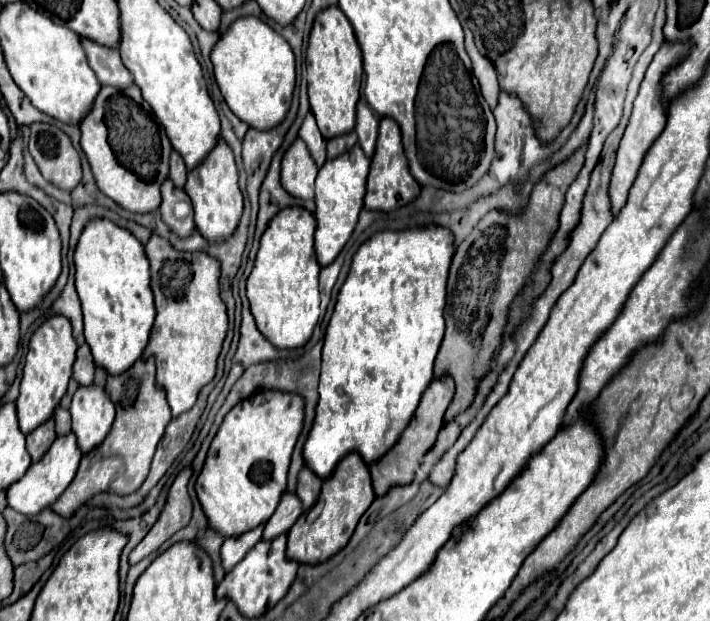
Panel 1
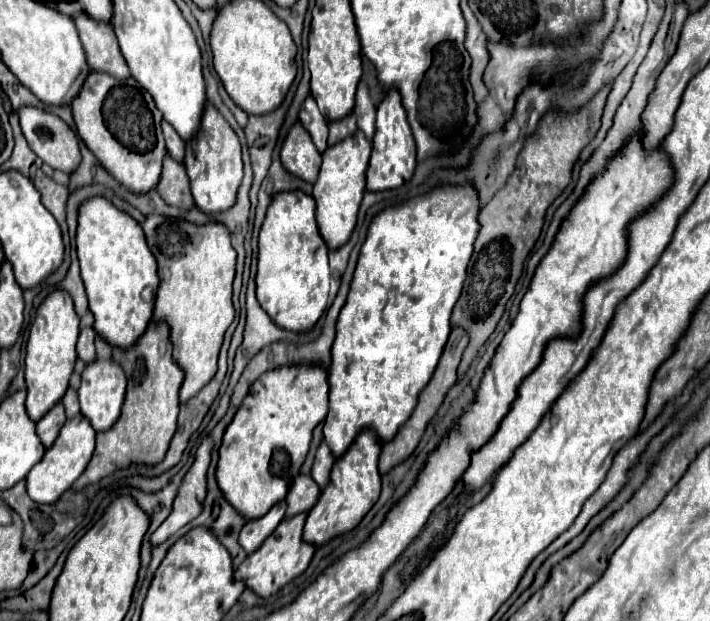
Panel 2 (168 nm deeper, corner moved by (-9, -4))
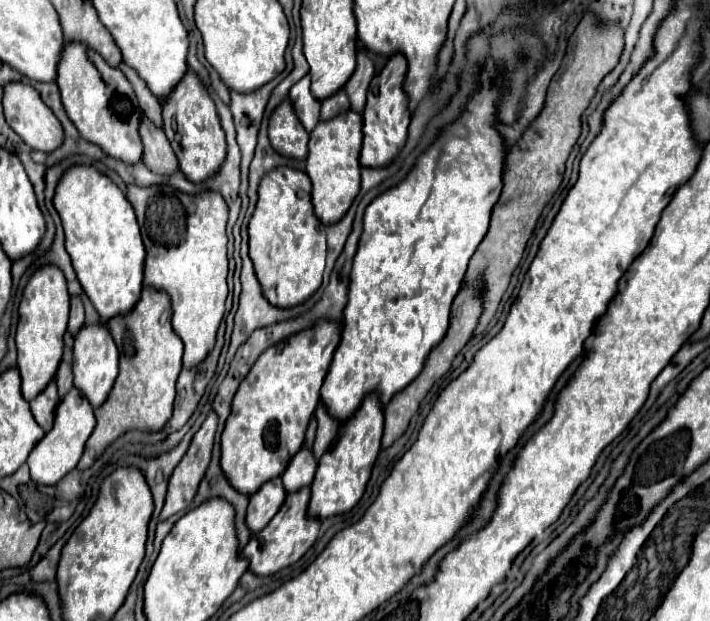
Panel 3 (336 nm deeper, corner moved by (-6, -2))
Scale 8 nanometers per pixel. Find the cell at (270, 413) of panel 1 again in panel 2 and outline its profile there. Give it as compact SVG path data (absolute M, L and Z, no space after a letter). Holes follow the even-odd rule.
M322 364L314 366L282 366L264 372L242 400L234 420L224 432L220 446L220 460L216 468L216 480L226 500L246 518L258 518L266 514L274 504L286 498L286 492L300 472L300 466L308 454L312 430L328 414L328 370Z

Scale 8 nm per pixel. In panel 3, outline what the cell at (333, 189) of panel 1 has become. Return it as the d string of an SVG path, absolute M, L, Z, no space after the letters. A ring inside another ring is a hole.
M349 110L347 114L339 114L339 118L333 118L331 122L319 122L317 128L311 132L307 176L313 182L315 216L325 226L337 224L353 204L355 196L359 194L361 140L363 140L363 118L353 110Z

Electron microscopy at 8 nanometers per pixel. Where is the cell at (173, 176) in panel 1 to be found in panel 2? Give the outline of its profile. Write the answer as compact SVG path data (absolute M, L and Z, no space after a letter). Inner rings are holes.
M162 120L162 132L164 132L164 140L166 140L166 150L170 152L170 156L178 162L184 160L184 140L178 136L178 132L166 122Z

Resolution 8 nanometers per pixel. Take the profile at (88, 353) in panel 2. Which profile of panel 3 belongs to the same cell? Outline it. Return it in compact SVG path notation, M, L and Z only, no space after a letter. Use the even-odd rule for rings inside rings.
M79 298L71 300L71 316L69 316L69 332L71 336L75 336L85 324L85 312L83 312L83 304Z

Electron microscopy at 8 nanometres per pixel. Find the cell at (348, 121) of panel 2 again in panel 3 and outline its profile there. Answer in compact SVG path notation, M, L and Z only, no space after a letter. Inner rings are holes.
M341 90L335 96L331 96L331 98L321 102L321 122L333 120L335 116L339 116L341 112L347 112L347 110L349 110L347 94L343 94L343 90Z

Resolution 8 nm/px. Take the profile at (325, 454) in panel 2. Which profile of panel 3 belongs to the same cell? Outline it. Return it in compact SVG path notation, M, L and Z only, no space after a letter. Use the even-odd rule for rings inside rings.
M323 404L317 406L315 416L317 416L319 426L317 426L317 436L315 436L315 444L313 444L313 454L315 454L315 460L319 460L323 456L323 452L327 452L327 448L335 442L337 432L339 432L339 422L327 414L327 408Z

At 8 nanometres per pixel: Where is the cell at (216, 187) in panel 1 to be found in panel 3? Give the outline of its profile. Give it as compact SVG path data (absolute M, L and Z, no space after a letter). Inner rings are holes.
M191 68L187 70L185 78L179 82L175 92L165 102L161 102L161 106L163 106L165 134L179 158L179 168L187 176L187 180L201 184L217 176L219 170L223 168L223 162L227 160L225 132L219 114L215 110L215 102L211 100L207 88Z

